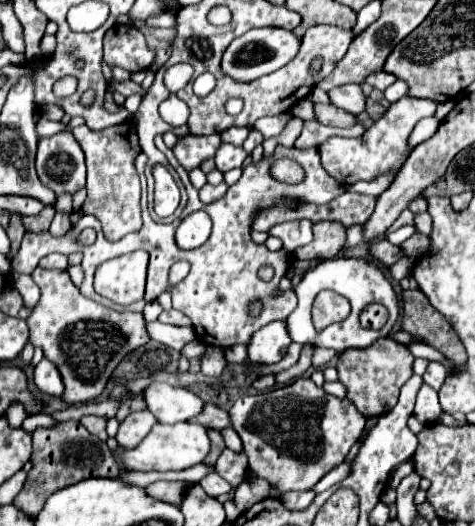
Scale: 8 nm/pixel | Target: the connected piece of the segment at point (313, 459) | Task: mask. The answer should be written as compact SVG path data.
M301 377L291 385L267 393L239 397L235 405L229 409L229 417L231 427L243 441L243 451L249 459L249 469L259 479L269 481L269 485L273 485L279 495L287 491L307 491L315 483L319 483L323 475L327 475L333 467L343 463L345 455L357 443L359 435L365 429L363 415L359 415L359 411L355 411L355 407L351 407L347 399L339 399L325 393L309 377Z

